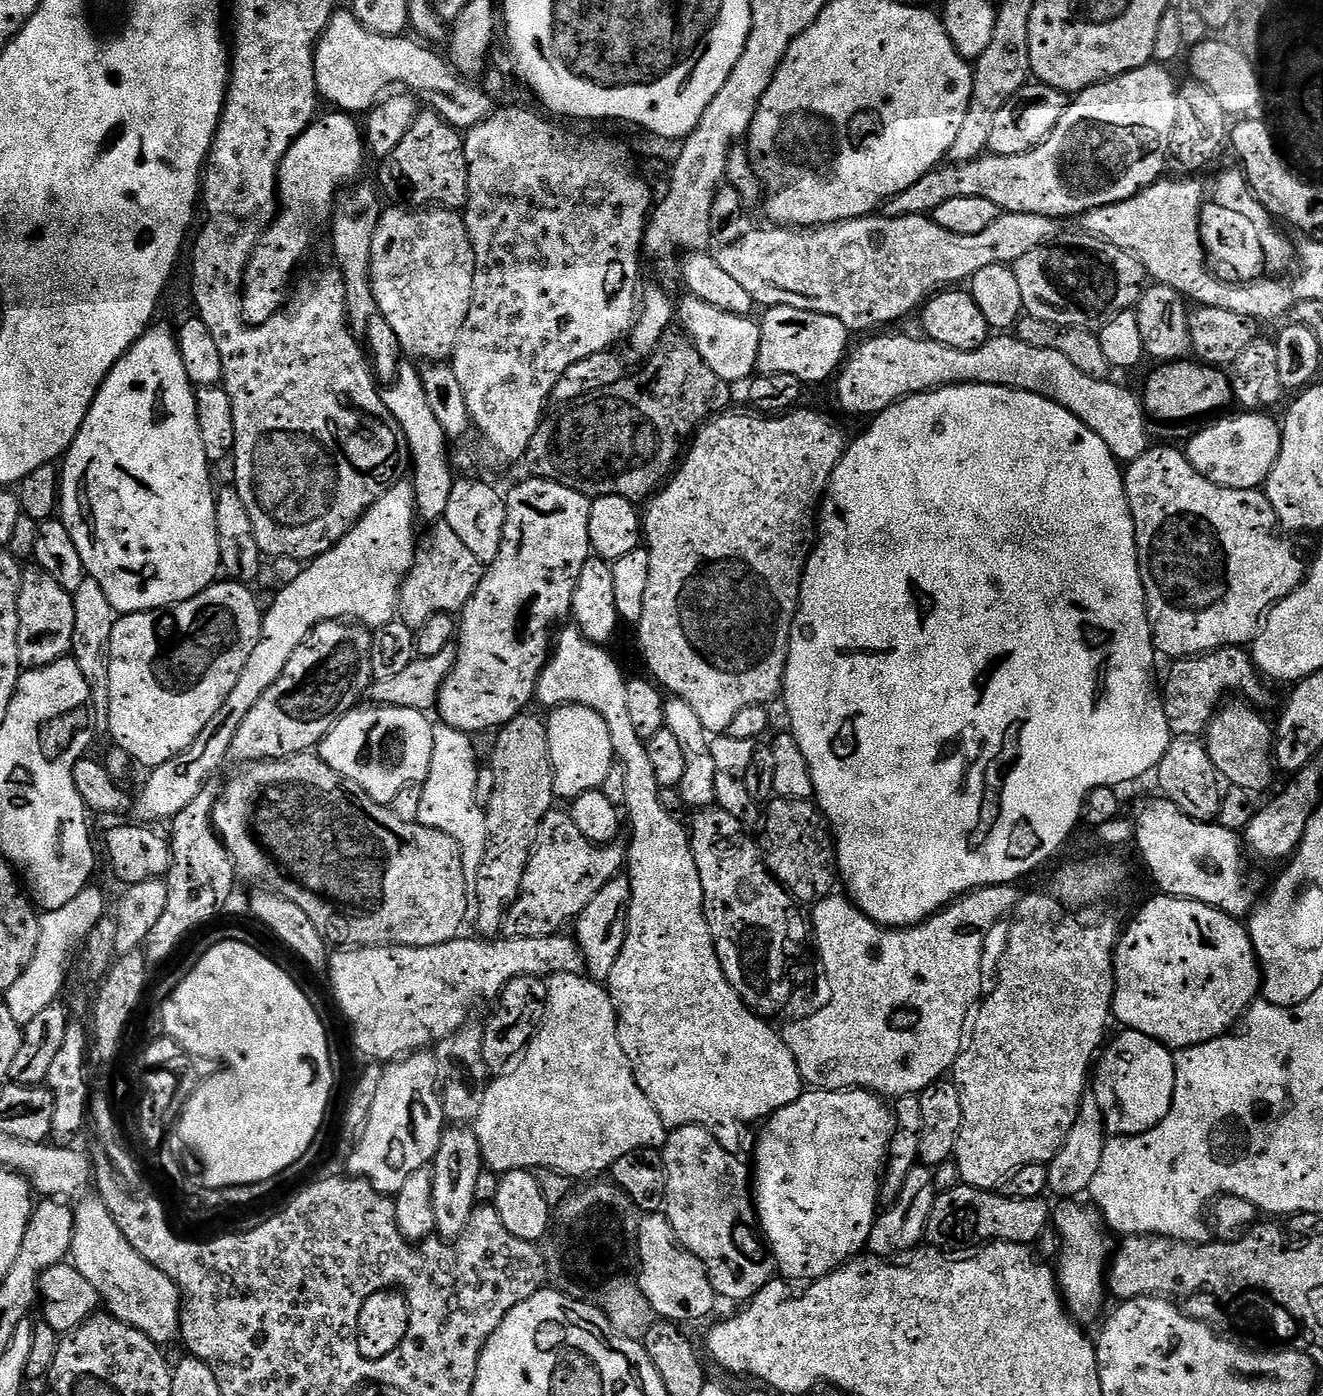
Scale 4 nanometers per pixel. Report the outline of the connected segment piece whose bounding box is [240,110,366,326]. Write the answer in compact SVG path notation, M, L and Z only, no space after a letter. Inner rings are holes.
M328 110L323 116L324 113L313 120L308 129L292 143L290 150L286 150L280 163L279 211L272 225L264 229L260 241L256 243L248 268L244 271L244 289L240 291L242 318L253 326L270 322L270 318L274 318L274 314L278 314L285 307L286 297L289 295L288 283L312 244L312 231L319 224L327 225L331 221L337 199L342 192L340 187L351 180L361 179L360 171L364 168L364 156L366 157L366 141L361 125L356 125L352 121L355 119L349 113L339 110Z

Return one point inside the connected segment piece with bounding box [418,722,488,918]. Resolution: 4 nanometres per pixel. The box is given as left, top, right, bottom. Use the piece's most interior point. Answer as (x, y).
(449, 803)

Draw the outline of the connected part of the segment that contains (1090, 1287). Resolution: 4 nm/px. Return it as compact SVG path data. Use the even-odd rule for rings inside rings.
M1060 1202L1054 1208L1054 1232L1056 1228L1057 1234L1064 1236L1064 1245L1060 1248L1058 1287L1072 1319L1089 1326L1096 1319L1101 1319L1100 1311L1104 1308L1110 1247L1108 1248L1108 1240L1104 1237L1106 1225L1103 1215L1095 1207L1080 1203L1084 1202Z

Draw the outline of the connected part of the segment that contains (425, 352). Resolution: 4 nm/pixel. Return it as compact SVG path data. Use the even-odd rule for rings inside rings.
M407 207L392 208L381 211L378 230L374 234L374 250L372 251L372 285L374 286L374 298L376 307L390 322L394 334L398 334L398 342L402 342L405 353L413 361L421 362L444 362L451 357L452 352L456 349L458 334L470 314L470 298L474 294L474 274L476 273L476 259L474 250L470 242L470 234L467 233L467 226L464 224L464 217L456 210L409 210Z

